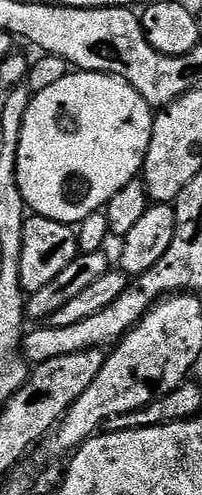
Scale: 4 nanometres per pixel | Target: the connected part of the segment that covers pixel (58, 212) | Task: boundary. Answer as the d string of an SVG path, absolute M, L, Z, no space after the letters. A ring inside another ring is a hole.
M74 69L56 85L33 92L18 146L18 180L27 208L35 215L71 225L82 223L88 213L103 210L128 181L141 176L154 117L155 112L130 83L99 71Z

